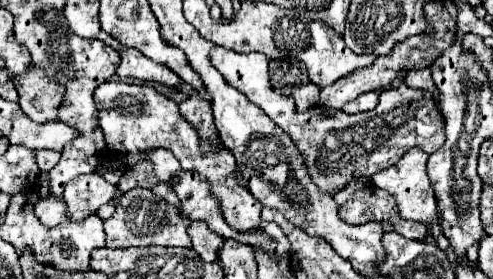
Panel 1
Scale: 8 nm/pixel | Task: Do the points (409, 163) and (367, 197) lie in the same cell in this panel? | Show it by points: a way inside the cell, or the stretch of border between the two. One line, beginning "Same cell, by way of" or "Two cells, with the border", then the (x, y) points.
Two cells, with the border (371, 183), (393, 194), (397, 202), (399, 215), (404, 220), (423, 222), (427, 226), (428, 234)

